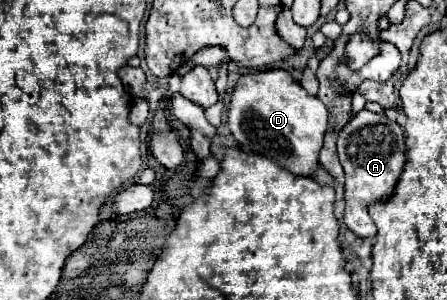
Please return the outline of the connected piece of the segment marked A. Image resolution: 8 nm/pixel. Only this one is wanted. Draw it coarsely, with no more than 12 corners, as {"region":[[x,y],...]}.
{"region":[[358,111],[338,135],[344,223],[376,237],[368,215],[404,167],[404,133]]}

